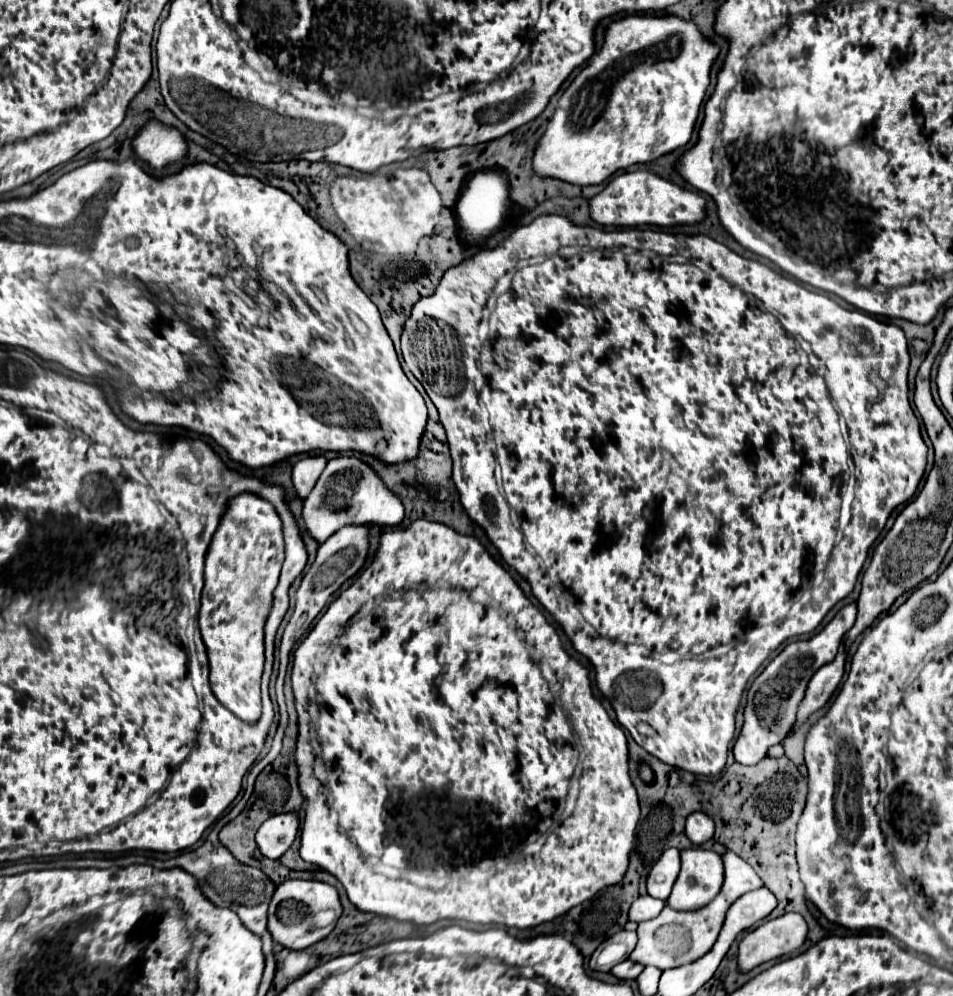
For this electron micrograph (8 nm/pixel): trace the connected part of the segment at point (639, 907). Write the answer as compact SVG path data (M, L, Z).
M640 896L630 912L628 912L628 918L634 920L634 922L644 922L644 920L652 920L656 918L662 910L664 910L664 900L658 900L658 898L652 898L652 896Z

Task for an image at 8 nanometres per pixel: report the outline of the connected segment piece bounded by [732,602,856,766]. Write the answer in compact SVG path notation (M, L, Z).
M850 602L850 604L842 606L836 612L836 616L812 638L790 642L754 680L754 684L748 690L748 700L746 700L746 708L744 708L744 726L732 748L736 762L740 762L744 766L754 766L766 756L768 746L778 744L782 740L782 736L790 728L790 722L796 716L796 706L804 696L810 676L820 666L834 660L840 640L852 628L854 620L856 620L856 604Z

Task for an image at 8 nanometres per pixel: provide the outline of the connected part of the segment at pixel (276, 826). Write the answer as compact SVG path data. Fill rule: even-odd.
M292 810L290 814L276 814L258 828L256 844L264 856L276 860L292 846L298 828L300 828L300 818L296 810Z

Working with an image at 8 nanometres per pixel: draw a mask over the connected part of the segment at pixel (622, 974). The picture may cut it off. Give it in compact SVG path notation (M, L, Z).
M624 960L624 962L616 964L610 972L612 972L618 980L636 980L642 970L644 970L642 964L636 964L636 962L632 962L632 960Z

